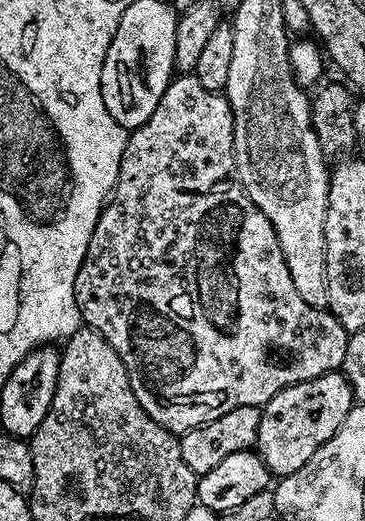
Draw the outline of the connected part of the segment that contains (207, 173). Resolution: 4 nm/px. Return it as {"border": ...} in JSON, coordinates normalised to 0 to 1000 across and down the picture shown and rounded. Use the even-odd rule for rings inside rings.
{"border":[[[529,144],[482,146],[458,165],[452,182],[441,182],[430,213],[419,213],[419,221],[408,221],[386,244],[356,250],[315,361],[304,365],[301,380],[266,420],[266,436],[249,443],[222,512],[205,518],[205,580],[225,622],[263,631],[304,660],[310,674],[332,681],[332,697],[342,697],[381,779],[433,816],[482,835],[507,833],[584,804],[605,804],[605,797],[663,777],[718,781],[781,743],[926,710],[951,672],[956,641],[934,628],[929,614],[893,591],[836,582],[836,574],[814,566],[814,551],[803,551],[803,528],[792,528],[792,512],[781,505],[770,466],[748,443],[748,428],[737,428],[721,407],[677,380],[666,353],[649,345],[644,238],[630,198],[608,177],[586,179],[551,167]],[[458,363],[471,363],[479,378],[468,378]],[[600,363],[611,363],[622,378],[600,378]]]}

